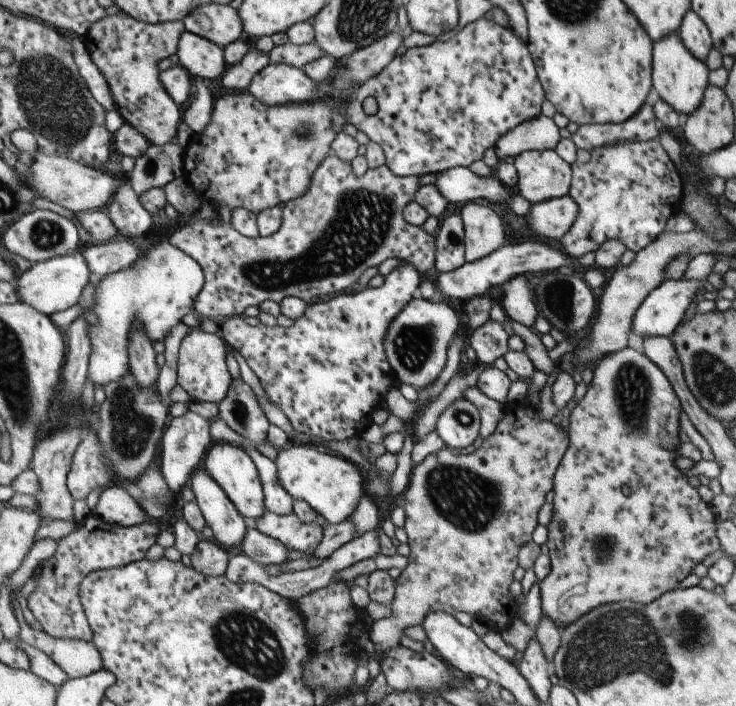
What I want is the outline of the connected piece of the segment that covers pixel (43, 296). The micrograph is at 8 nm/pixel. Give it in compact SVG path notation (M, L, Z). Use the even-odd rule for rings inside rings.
M82 248L65 256L55 256L43 262L36 262L17 280L19 302L27 303L51 316L79 304L83 289L91 281L92 276L91 269L82 255Z

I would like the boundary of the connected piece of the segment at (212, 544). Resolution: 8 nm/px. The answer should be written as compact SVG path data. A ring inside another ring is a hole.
M206 538L201 539L196 552L190 556L192 567L205 576L225 575L231 559L225 546L214 539Z

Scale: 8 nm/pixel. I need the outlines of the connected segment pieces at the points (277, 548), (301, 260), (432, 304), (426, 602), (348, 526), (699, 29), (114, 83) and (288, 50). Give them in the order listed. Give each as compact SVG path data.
M253 523L247 524L247 536L241 547L260 565L281 564L287 560L289 551L284 542L264 535Z
M331 152L331 154L324 160L324 163L317 169L315 175L313 175L313 182L310 189L299 199L290 201L284 208L284 219L281 228L271 236L259 235L258 237L246 237L243 233L234 230L233 224L218 222L209 222L209 220L201 219L189 224L187 226L181 226L177 228L171 236L169 236L169 242L181 248L185 252L188 252L201 266L204 268L206 274L206 283L201 290L200 295L196 298L195 312L202 318L214 320L221 324L224 318L232 318L235 316L243 316L246 306L259 306L263 304L265 300L273 300L280 303L284 298L296 296L305 300L311 304L315 298L321 298L321 296L335 296L347 288L351 288L353 284L357 284L361 280L361 276L373 268L373 266L381 266L385 260L389 258L399 258L408 261L412 265L416 265L419 272L427 272L431 268L436 268L436 237L435 234L427 234L422 227L412 225L405 217L405 208L409 203L416 200L416 194L422 187L421 178L417 176L397 176L392 168L385 164L379 168L370 168L363 176L357 176L353 170L351 161L343 160L337 153Z
M417 295L411 300L404 310L401 311L401 314L392 322L388 332L388 339L386 340L388 359L393 365L393 370L399 382L409 384L417 390L433 384L443 374L443 370L447 366L447 350L449 350L449 346L457 338L461 322L457 312L449 304L441 302L438 298L428 300Z
M529 402L512 403L504 408L503 420L499 423L497 430L489 437L483 440L480 448L468 454L453 454L453 449L443 449L439 452L430 454L421 464L413 466L409 474L409 483L407 488L401 494L399 501L404 503L406 508L407 520L404 526L408 535L408 544L411 548L409 558L409 566L398 574L397 592L395 600L391 604L392 615L387 619L381 619L372 625L372 630L369 632L369 639L374 645L376 660L381 664L386 651L399 647L401 638L403 638L406 628L422 625L425 619L432 613L439 611L457 616L459 612L467 612L469 615L491 622L498 626L501 632L507 630L509 626L518 618L519 605L515 599L511 597L511 584L515 582L513 574L520 566L521 549L534 540L533 535L535 529L540 525L540 512L547 500L547 494L554 490L556 472L560 467L561 461L564 459L565 453L570 445L570 429L563 429L556 418L543 420L539 416L539 409Z
M320 515L318 521L324 526L324 539L316 550L315 557L326 559L338 548L358 536L358 528L353 519L347 519L339 524L331 524L323 515Z
M690 8L681 19L678 35L683 46L699 60L705 60L712 47L710 34L705 23Z
M127 14L107 15L97 21L85 36L85 44L95 64L111 85L117 110L124 122L131 123L151 144L164 145L175 140L182 122L180 105L160 79L159 62L177 55L180 36L186 31L182 20L148 23Z
M313 41L306 45L287 43L276 45L270 52L271 63L287 63L303 69L306 64L319 60L325 54L319 43Z

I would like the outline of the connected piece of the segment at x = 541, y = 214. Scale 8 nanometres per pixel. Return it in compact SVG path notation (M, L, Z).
M569 194L553 200L540 202L539 204L531 204L529 215L525 216L528 221L529 228L538 236L547 238L555 238L555 240L562 240L562 238L573 228L577 217L580 213L579 203Z

